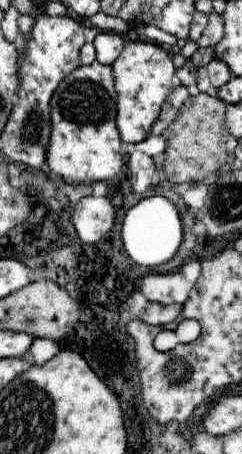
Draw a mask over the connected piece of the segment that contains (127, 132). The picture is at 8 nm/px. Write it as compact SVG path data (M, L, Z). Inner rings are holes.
M130 42L112 62L114 89L117 93L117 116L115 119L121 140L125 146L146 139L152 121L156 121L173 90L172 77L177 68L172 62L173 54L165 45L148 42Z

